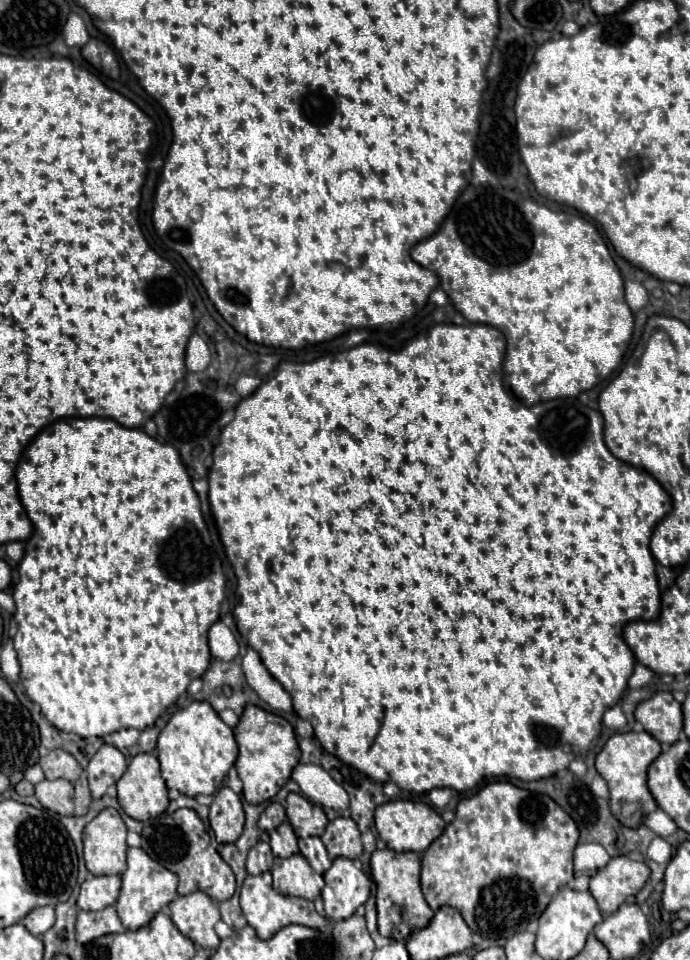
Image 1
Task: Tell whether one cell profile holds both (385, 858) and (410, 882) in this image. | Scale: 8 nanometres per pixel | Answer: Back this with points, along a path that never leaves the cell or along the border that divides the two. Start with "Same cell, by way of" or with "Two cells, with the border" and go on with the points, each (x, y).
Same cell, by way of (379, 870), (384, 881), (403, 884)

